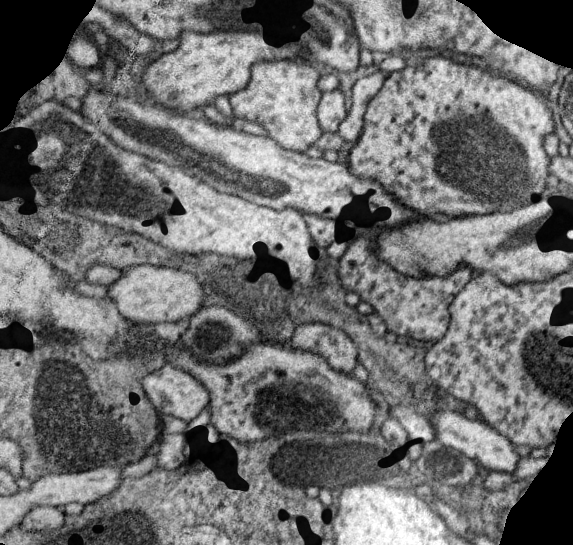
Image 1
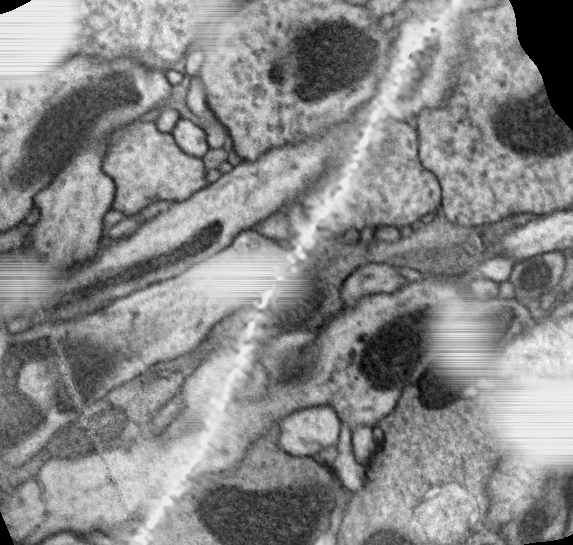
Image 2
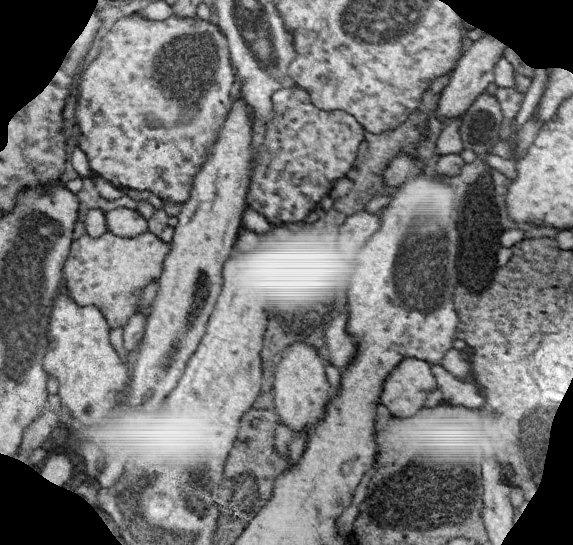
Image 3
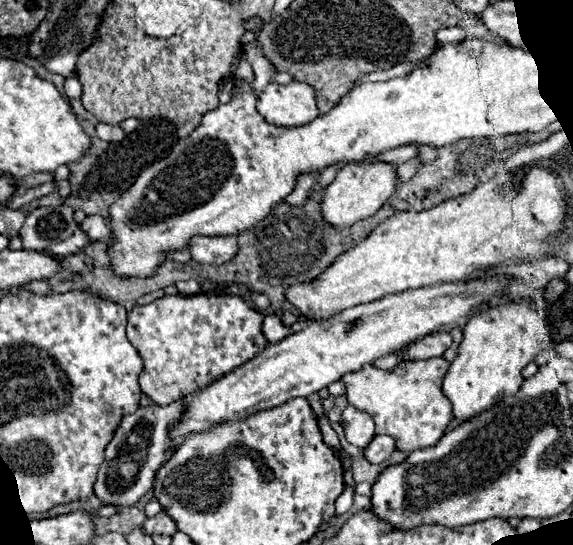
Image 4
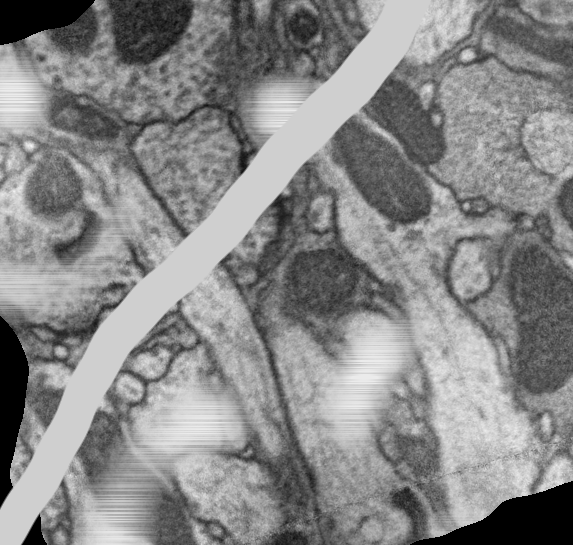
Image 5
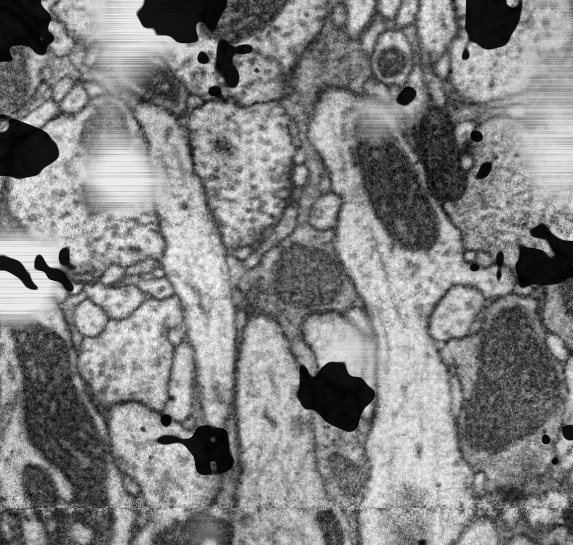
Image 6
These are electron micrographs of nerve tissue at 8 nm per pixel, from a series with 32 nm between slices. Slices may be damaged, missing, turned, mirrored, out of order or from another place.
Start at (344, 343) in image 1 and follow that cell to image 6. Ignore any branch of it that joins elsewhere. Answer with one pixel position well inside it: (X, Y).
(323, 217)

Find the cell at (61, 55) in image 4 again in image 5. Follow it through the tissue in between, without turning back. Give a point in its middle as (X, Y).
(487, 47)

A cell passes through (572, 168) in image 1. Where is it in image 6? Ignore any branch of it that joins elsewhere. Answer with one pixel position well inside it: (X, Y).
(74, 102)

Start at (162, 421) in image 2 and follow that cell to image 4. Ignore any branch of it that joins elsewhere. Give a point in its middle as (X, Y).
(405, 172)

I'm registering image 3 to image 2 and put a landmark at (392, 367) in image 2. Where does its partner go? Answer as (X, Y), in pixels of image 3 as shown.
(429, 285)

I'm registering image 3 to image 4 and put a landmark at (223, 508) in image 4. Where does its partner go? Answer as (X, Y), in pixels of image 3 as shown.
(155, 67)

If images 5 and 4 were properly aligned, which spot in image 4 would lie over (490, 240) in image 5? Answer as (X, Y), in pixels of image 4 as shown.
(259, 78)

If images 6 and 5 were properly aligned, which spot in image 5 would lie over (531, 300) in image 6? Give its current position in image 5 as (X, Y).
(537, 229)

